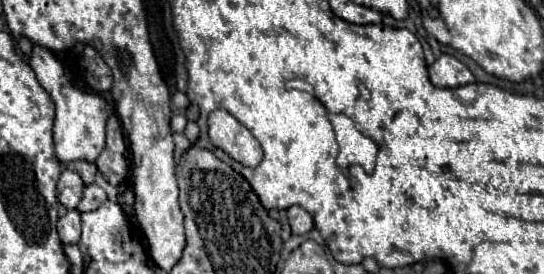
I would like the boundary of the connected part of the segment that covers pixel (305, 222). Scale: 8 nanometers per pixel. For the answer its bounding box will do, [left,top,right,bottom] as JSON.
[287,207,315,235]

